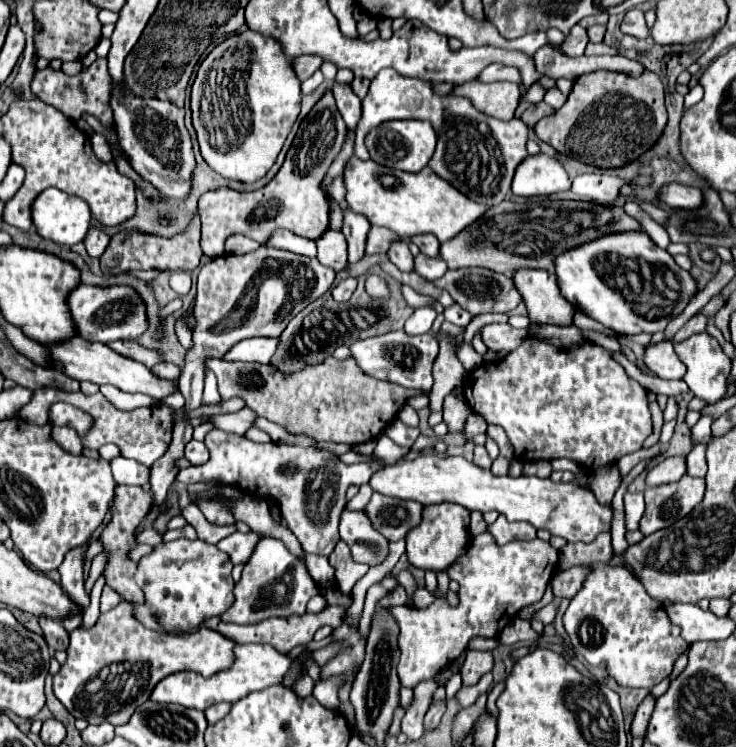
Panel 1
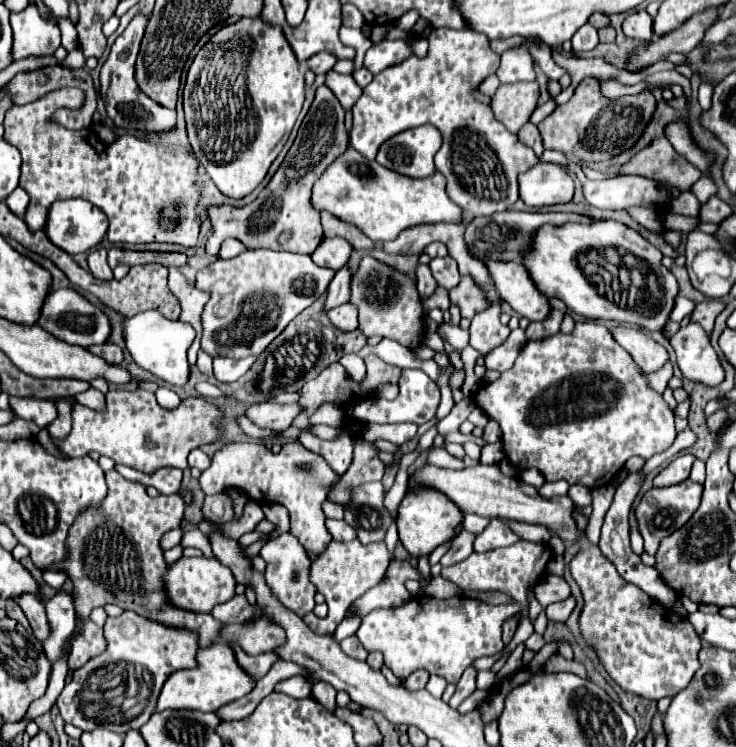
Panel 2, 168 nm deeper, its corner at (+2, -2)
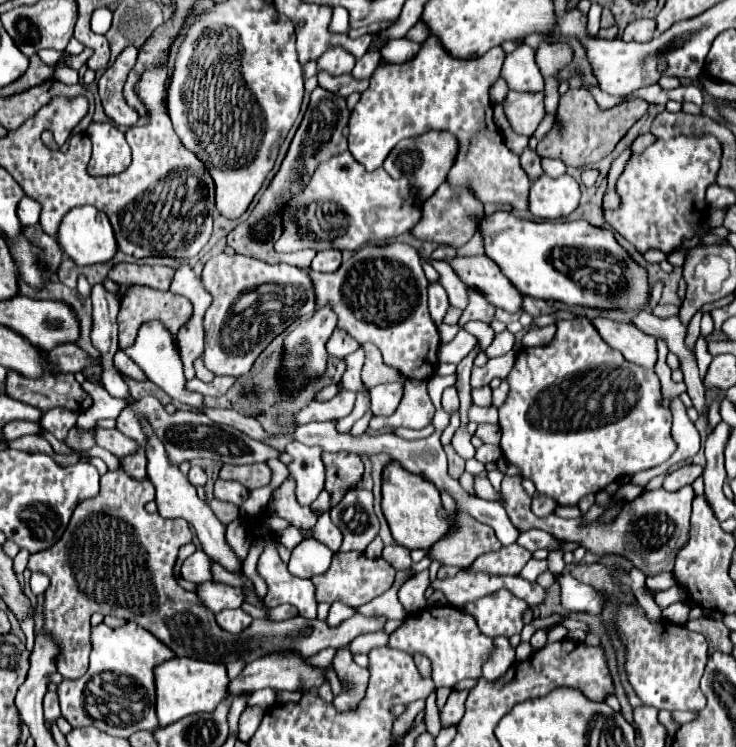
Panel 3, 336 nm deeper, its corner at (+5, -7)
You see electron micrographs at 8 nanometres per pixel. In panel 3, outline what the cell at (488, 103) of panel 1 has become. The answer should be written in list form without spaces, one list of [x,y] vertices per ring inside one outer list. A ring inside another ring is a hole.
[[[508,90],[506,98],[502,102],[502,108],[510,122],[510,128],[516,134],[532,136],[544,116],[544,94]]]

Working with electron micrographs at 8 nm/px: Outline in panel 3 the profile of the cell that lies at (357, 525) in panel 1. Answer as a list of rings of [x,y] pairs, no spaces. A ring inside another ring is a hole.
[[[324,512],[316,526],[314,526],[314,538],[320,540],[322,544],[326,544],[332,552],[338,552],[338,548],[342,546],[342,532],[330,522],[330,516],[328,512]]]

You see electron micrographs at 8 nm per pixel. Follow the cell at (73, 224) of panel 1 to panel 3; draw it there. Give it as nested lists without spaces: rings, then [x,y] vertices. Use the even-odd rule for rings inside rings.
[[[80,206],[72,208],[60,222],[58,228],[58,244],[62,252],[72,258],[78,266],[88,266],[88,264],[98,264],[98,262],[108,262],[114,252],[116,252],[116,238],[110,226],[110,220],[104,212],[96,210],[94,206]]]

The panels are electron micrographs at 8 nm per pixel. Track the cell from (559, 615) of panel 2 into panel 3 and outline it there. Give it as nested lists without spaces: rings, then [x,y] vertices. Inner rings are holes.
[[[566,572],[556,574],[556,582],[560,584],[560,604],[568,612],[584,612],[584,614],[598,614],[604,596],[598,594],[592,586],[578,582]]]

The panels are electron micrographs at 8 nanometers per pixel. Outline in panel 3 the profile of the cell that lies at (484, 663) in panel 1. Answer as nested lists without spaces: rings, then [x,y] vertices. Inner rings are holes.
[[[452,690],[446,706],[440,712],[440,720],[442,726],[450,726],[450,724],[458,724],[462,714],[464,714],[464,702],[466,702],[468,690]]]

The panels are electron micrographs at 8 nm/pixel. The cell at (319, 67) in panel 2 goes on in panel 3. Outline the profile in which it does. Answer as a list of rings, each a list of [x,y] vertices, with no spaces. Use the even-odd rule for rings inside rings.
[[[330,48],[326,54],[322,54],[318,60],[318,68],[332,74],[332,76],[338,76],[338,74],[348,74],[356,60],[354,56],[350,56],[350,52],[342,50],[342,48]]]

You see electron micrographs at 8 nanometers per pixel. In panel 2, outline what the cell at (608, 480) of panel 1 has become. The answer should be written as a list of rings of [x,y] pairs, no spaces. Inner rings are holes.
[[[589,545],[573,557],[571,575],[579,583],[585,599],[585,607],[579,617],[581,633],[585,641],[591,647],[595,647],[601,663],[605,665],[607,673],[615,679],[615,683],[619,683],[627,693],[653,701],[659,701],[663,697],[675,697],[681,689],[689,685],[695,671],[699,669],[697,655],[701,649],[701,639],[697,637],[697,633],[693,633],[693,625],[689,625],[687,619],[679,617],[675,611],[663,607],[661,603],[641,593],[637,585],[627,583],[623,577],[619,577],[619,573],[613,569],[609,559],[603,557],[597,545]]]

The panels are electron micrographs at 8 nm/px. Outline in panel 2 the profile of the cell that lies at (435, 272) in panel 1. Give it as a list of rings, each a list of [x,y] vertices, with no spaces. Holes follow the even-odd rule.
[[[437,257],[429,263],[435,281],[445,287],[445,289],[453,289],[459,285],[459,269],[457,269],[457,261],[453,261],[453,257]]]

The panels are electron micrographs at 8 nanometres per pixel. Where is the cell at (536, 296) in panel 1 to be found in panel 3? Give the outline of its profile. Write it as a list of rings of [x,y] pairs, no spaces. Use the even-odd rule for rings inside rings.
[[[488,256],[454,258],[450,266],[454,266],[456,274],[464,284],[474,290],[480,290],[492,306],[502,308],[510,314],[520,312],[524,308],[522,294],[518,292],[518,288],[510,284],[498,264],[494,264],[494,260],[490,260]]]

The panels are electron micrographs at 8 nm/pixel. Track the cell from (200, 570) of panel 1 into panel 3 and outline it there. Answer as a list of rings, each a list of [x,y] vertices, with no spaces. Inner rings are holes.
[[[214,580],[200,582],[196,588],[196,594],[200,602],[214,614],[224,608],[240,608],[240,604],[244,602],[240,588],[222,584],[222,582],[214,582]]]

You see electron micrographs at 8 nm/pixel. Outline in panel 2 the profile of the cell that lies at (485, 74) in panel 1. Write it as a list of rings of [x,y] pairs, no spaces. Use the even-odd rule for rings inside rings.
[[[513,47],[501,55],[501,65],[497,71],[501,83],[535,81],[533,57],[527,47]]]

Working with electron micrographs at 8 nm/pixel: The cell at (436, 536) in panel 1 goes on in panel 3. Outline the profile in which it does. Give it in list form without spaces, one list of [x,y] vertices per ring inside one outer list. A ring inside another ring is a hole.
[[[390,462],[382,474],[382,510],[394,540],[408,550],[428,552],[438,542],[438,538],[446,536],[450,530],[448,514],[442,508],[440,492],[436,486],[422,476],[406,472],[396,462]]]

